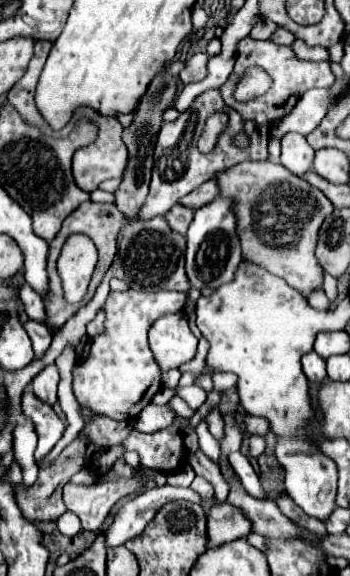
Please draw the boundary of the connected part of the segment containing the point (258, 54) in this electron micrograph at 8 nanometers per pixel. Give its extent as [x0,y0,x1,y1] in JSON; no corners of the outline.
[220,37,334,127]

